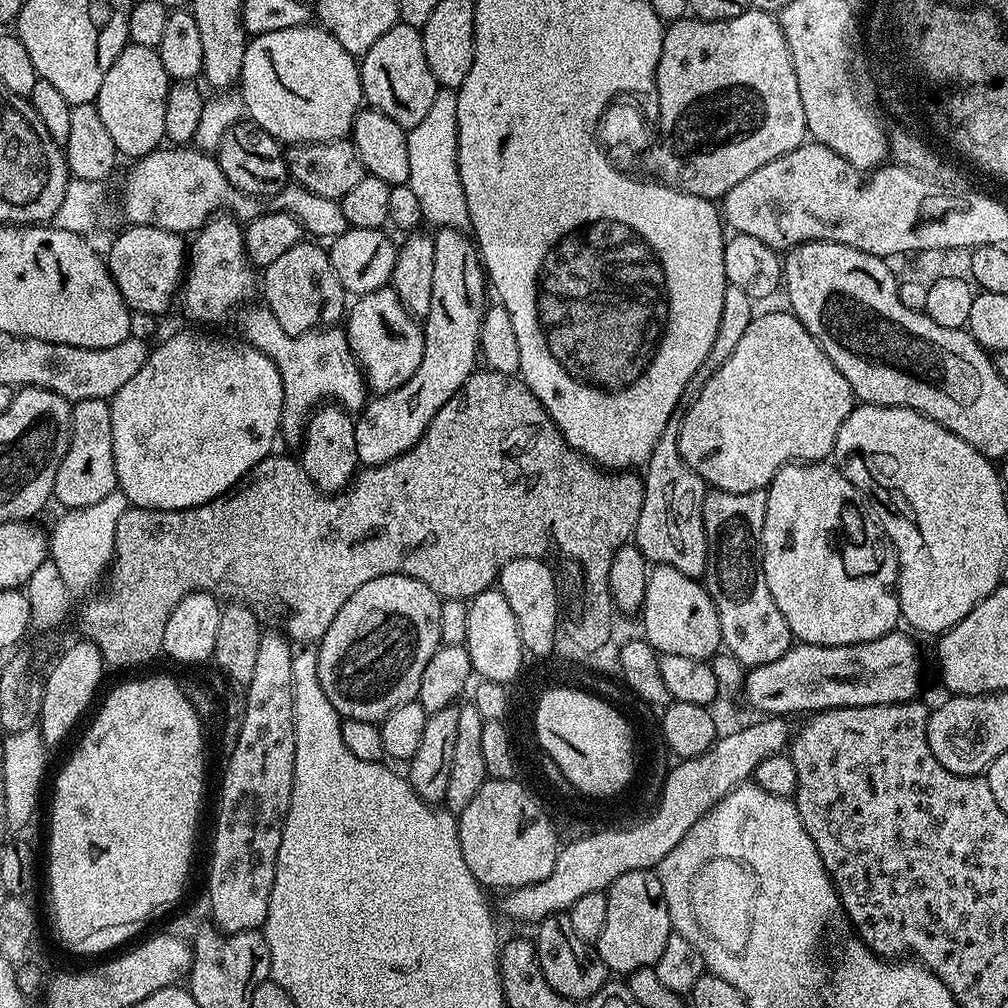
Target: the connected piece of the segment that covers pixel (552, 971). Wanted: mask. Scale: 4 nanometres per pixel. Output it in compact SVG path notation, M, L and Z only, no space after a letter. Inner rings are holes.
M555 912L542 918L535 925L536 961L542 970L542 978L555 992L567 1000L585 1000L609 983L610 973L595 947L574 931L567 912Z

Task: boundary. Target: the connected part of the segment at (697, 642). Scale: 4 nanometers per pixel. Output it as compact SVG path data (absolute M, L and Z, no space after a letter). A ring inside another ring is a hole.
M657 564L648 573L648 581L645 584L645 598L642 607L644 614L643 639L647 640L651 648L655 648L660 654L682 654L682 658L694 658L695 660L711 661L716 651L721 651L720 623L718 622L718 610L710 598L710 594L704 589L703 583L697 577L682 574L682 570L674 570L669 564Z

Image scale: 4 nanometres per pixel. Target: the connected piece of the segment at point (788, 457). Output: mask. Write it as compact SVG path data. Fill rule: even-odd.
M783 311L764 312L761 316L760 313L753 315L750 326L746 329L746 334L742 334L742 339L738 341L734 354L730 354L730 358L726 358L726 362L722 362L719 370L704 383L702 391L695 393L693 400L696 401L689 406L688 413L680 420L682 458L690 466L690 470L694 470L704 479L705 485L721 492L759 492L767 489L768 485L772 483L774 474L778 474L780 468L785 468L790 463L820 462L831 457L836 446L838 430L842 426L842 422L846 422L846 418L854 407L850 382L846 382L846 378L842 378L842 374L838 374L834 362L830 362L830 358L822 350L822 346L818 346L818 342L808 333L806 326L802 326L800 319L792 315L791 311Z

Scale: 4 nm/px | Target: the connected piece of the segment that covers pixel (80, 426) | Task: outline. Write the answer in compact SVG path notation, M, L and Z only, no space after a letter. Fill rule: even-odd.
M77 400L72 404L72 429L70 430L70 438L68 439L68 449L58 466L58 474L54 478L54 490L52 491L55 503L60 503L62 506L61 509L67 510L70 508L81 508L82 506L94 506L94 502L102 502L102 498L106 498L106 494L117 491L116 467L114 466L114 438L110 430L111 409L112 405L108 400Z

